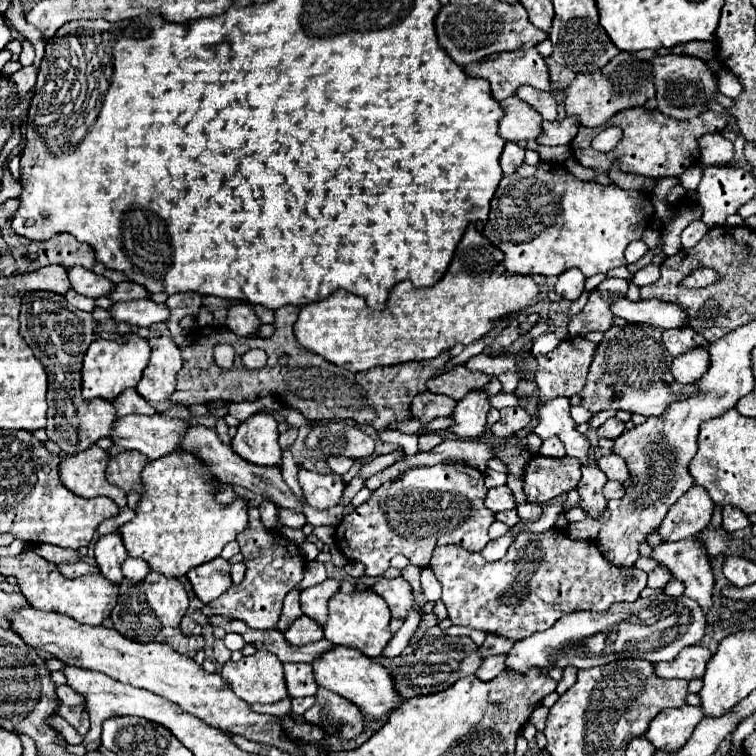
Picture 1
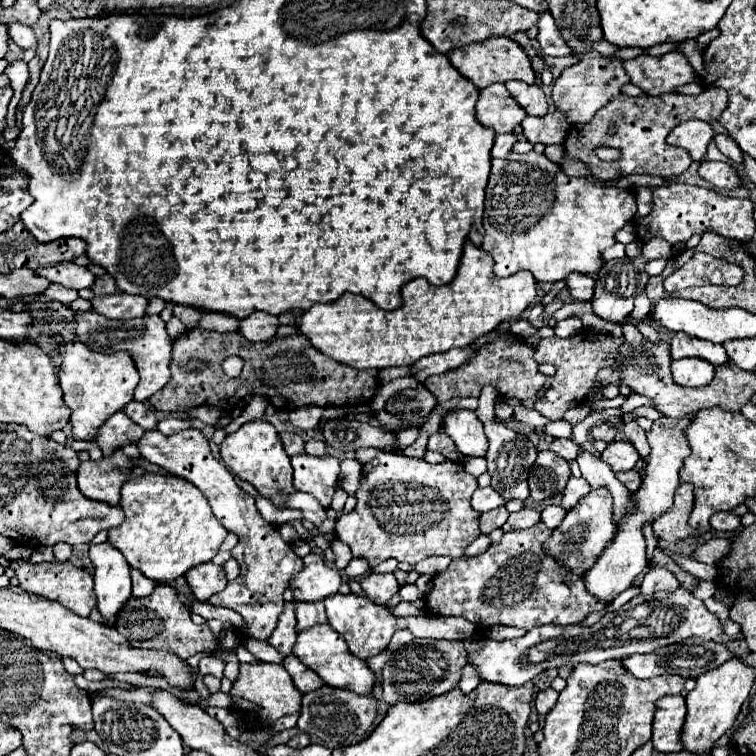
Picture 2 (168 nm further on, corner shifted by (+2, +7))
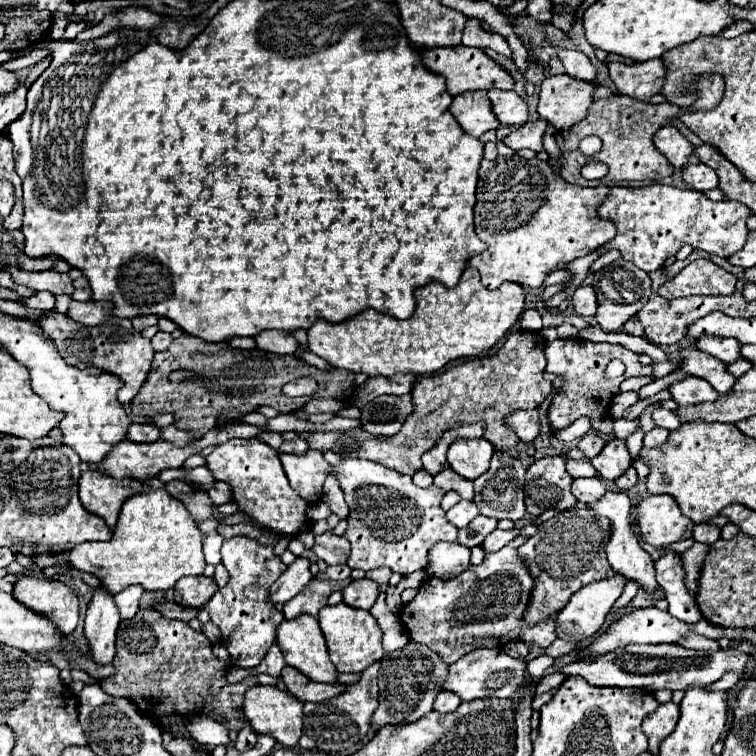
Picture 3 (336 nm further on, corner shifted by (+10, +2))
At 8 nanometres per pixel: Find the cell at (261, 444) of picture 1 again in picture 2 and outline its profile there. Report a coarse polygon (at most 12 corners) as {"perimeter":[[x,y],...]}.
{"perimeter":[[274,425],[226,435],[220,457],[280,509],[296,491]]}

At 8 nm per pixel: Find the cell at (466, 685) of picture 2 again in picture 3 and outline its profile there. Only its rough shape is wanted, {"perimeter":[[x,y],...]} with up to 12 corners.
{"perimeter":[[440,690],[434,710],[454,712],[460,698],[452,690]]}

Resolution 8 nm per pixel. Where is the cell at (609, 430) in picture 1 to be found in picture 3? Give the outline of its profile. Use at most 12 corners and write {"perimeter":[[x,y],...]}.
{"perimeter":[[598,432],[580,438],[578,448],[594,458],[606,442]]}

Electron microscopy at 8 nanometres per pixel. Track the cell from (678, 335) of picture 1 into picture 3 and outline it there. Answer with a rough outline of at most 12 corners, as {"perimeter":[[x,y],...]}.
{"perimeter":[[696,346],[678,350],[678,368],[728,394],[736,378]]}

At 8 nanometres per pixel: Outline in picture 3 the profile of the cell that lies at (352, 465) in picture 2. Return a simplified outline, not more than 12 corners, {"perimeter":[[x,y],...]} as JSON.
{"perimeter":[[336,476],[324,484],[324,502],[338,518],[348,516],[344,492]]}

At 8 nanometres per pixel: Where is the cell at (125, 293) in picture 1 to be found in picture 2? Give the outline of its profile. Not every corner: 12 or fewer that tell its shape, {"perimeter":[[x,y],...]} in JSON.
{"perimeter":[[112,275],[96,277],[92,291],[96,295],[118,293]]}

